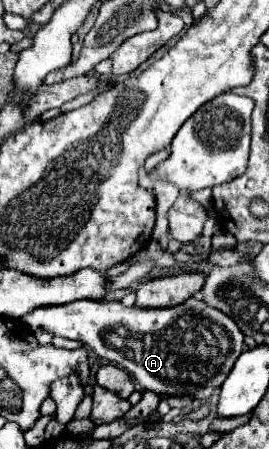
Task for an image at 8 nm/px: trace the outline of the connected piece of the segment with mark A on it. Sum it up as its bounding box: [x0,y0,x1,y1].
[22,297,244,401]

